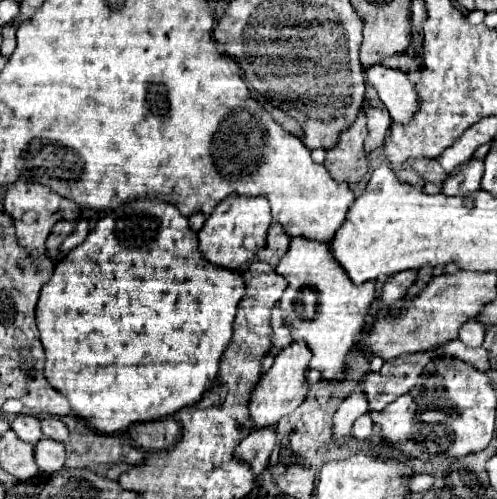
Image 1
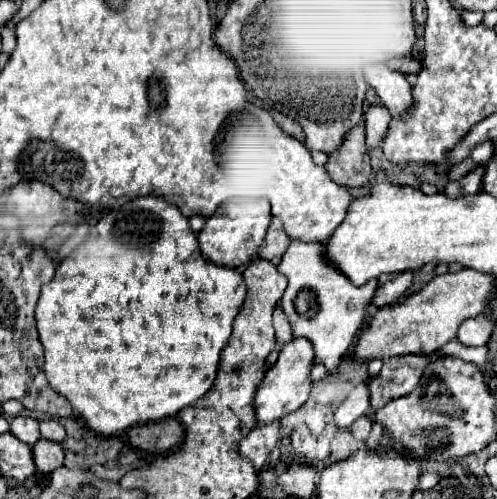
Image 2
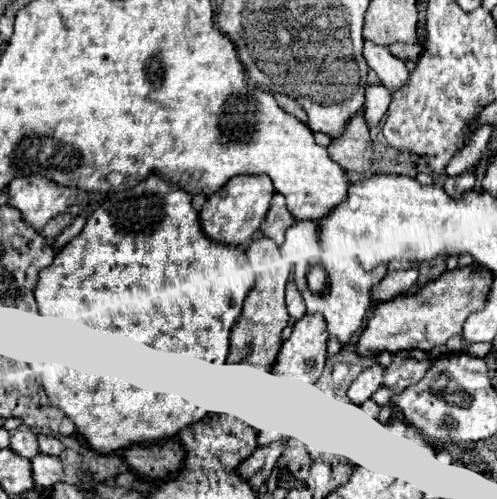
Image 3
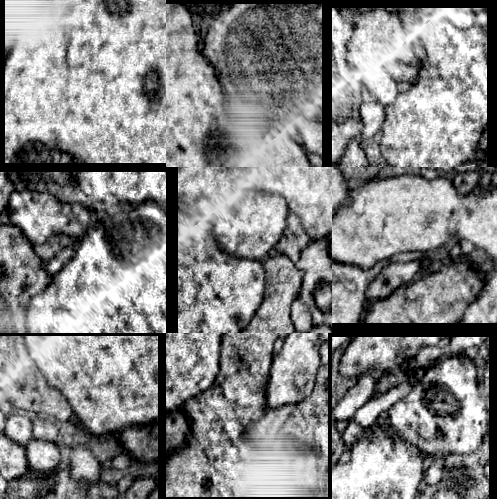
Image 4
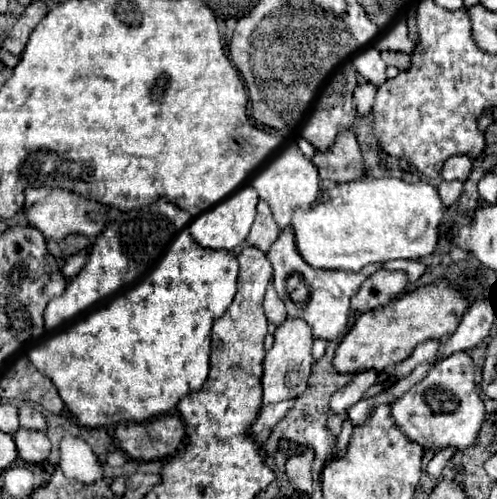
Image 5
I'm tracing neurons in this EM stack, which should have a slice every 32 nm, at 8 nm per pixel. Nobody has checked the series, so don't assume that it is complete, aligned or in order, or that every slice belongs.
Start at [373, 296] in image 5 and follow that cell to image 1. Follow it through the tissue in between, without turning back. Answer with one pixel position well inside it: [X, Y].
[395, 289]

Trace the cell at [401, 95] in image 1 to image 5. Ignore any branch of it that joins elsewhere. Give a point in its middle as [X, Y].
[368, 62]

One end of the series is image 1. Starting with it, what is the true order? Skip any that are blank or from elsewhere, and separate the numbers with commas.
1, 2, 3, 4, 5

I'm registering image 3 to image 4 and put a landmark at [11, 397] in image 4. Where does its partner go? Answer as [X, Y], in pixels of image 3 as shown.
[15, 417]

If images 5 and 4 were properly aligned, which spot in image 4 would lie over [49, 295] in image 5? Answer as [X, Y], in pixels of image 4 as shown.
[30, 291]

